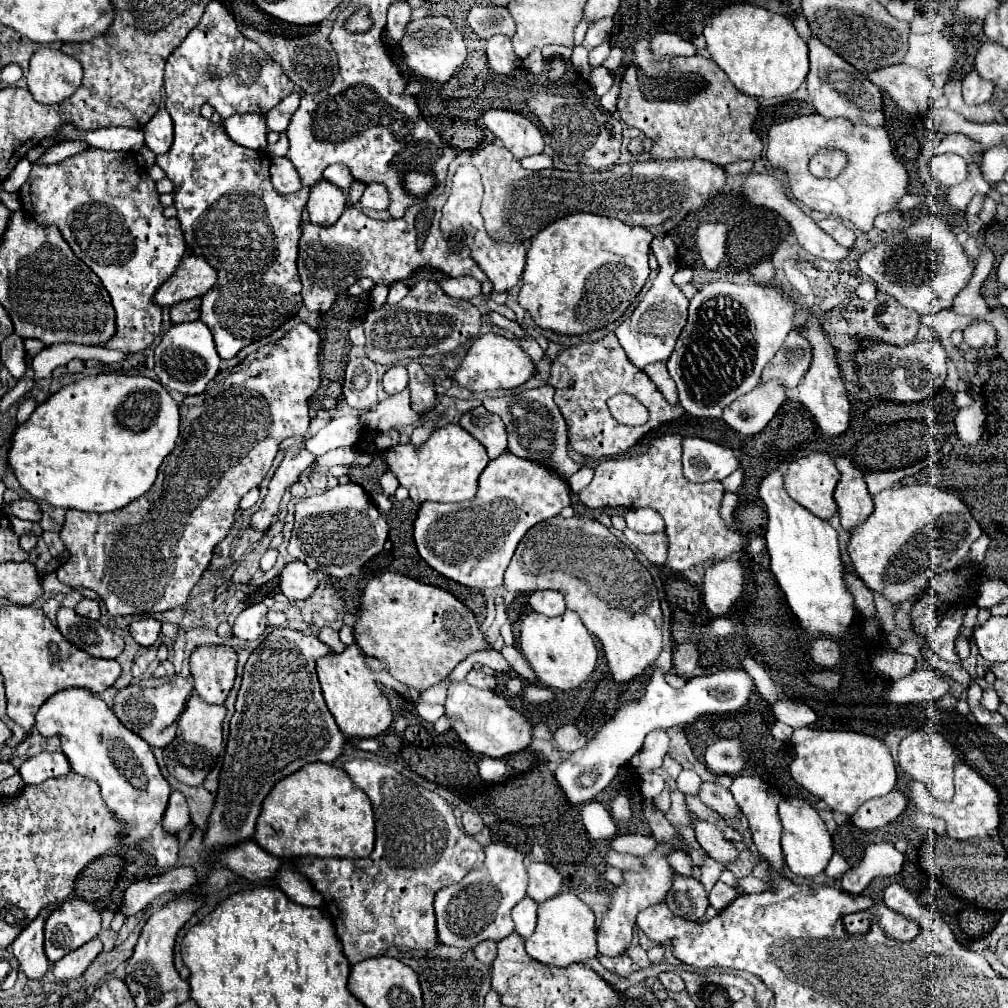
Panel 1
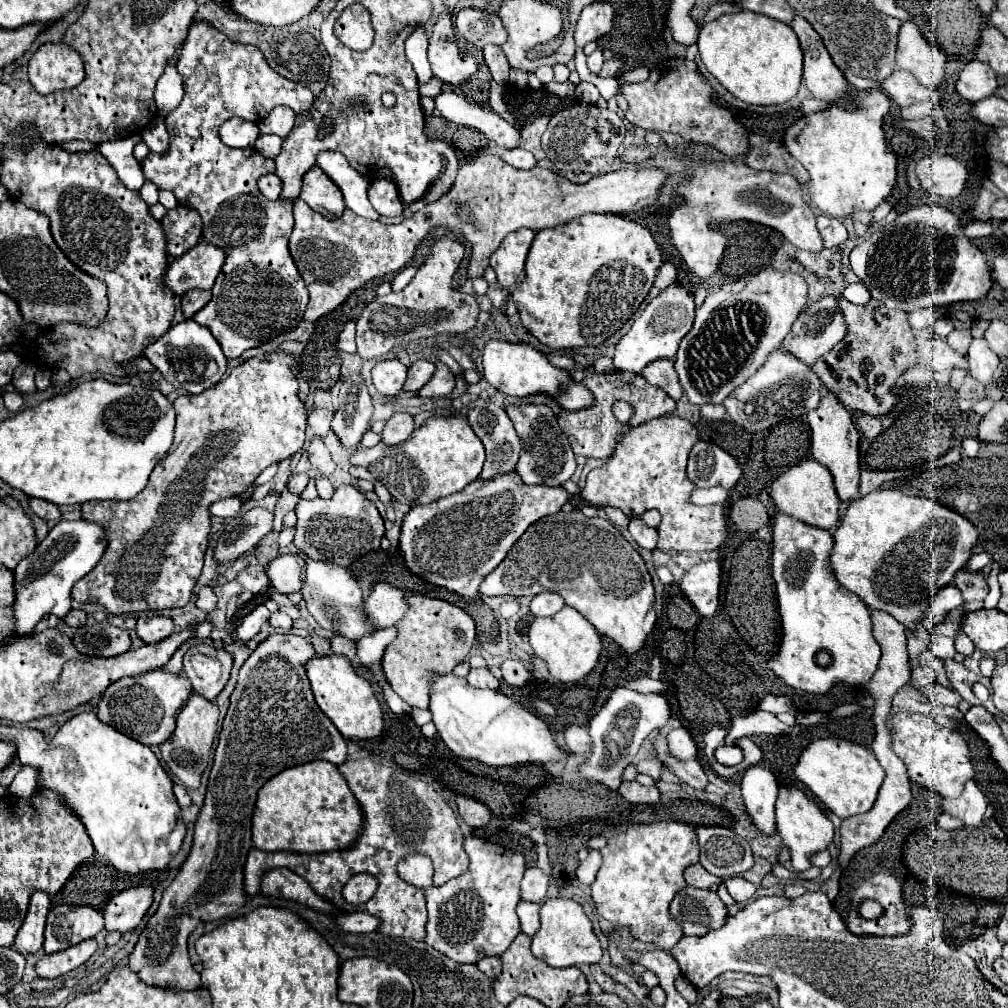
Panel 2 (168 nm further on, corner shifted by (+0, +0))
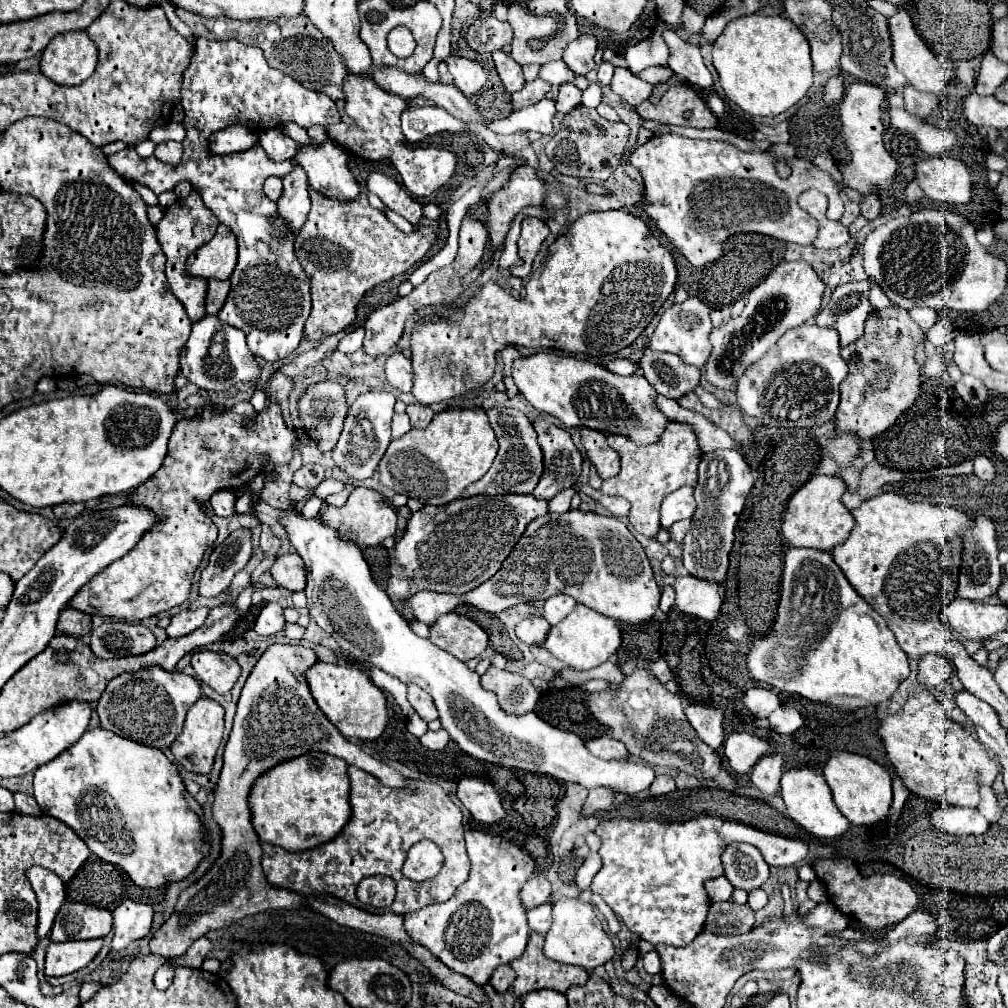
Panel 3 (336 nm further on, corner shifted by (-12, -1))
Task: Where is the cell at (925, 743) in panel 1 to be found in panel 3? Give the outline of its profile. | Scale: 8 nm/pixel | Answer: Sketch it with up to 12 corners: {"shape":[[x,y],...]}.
{"shape":[[928,690],[878,734],[926,800],[976,808],[1000,772]]}

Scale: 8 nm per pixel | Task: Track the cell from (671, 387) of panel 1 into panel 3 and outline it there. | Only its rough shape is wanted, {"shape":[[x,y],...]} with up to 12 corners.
{"shape":[[644,350],[640,366],[672,400],[692,392],[700,370],[676,354]]}

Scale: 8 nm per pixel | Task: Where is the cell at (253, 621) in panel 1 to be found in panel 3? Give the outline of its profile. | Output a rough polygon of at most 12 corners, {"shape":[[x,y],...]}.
{"shape":[[266,604],[256,618],[254,632],[276,636],[286,620],[282,606]]}

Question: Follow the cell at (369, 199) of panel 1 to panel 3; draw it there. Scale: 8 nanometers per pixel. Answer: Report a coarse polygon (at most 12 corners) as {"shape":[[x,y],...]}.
{"shape":[[384,174],[368,176],[368,190],[412,224],[422,206]]}

